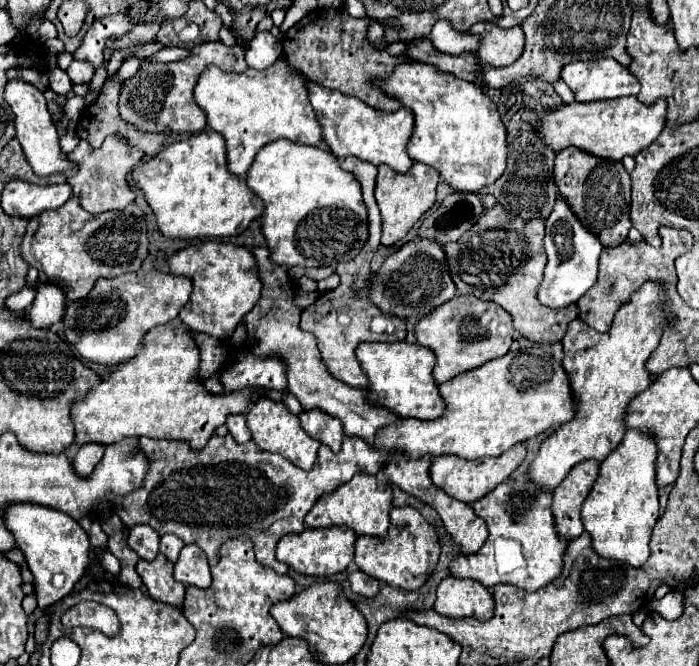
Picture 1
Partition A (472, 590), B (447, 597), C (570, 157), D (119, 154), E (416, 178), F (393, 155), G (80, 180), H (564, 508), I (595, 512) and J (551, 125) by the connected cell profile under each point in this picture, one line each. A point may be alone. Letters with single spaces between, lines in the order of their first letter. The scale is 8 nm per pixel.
A B
C
D G
E
F
H
I
J

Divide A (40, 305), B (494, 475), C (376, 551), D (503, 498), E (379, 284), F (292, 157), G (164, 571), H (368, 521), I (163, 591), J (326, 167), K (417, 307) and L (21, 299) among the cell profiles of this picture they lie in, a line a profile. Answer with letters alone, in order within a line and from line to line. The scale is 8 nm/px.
A
B
C
D
E K
F J
G I
H
L

